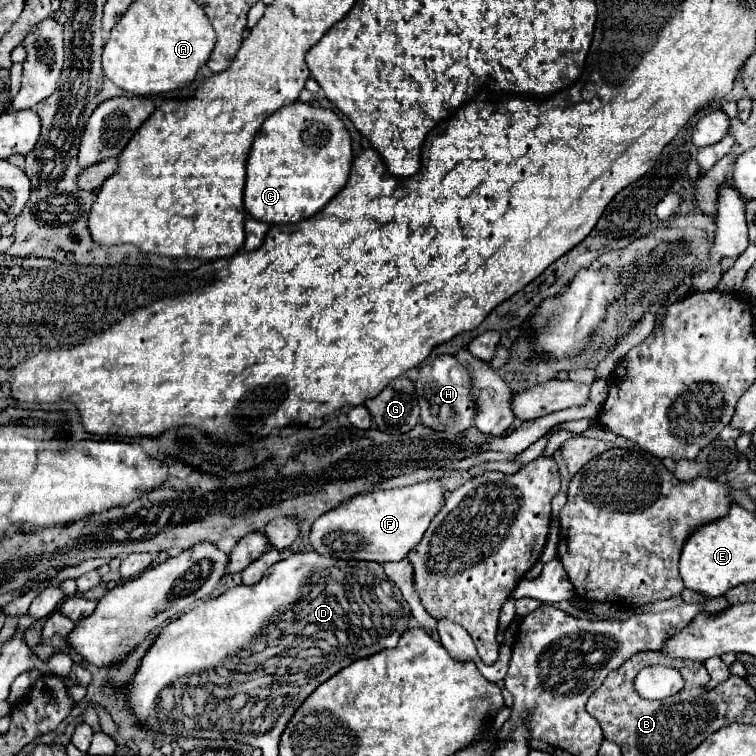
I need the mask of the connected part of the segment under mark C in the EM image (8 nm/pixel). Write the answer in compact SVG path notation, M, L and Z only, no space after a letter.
M299 100L279 108L263 122L249 150L245 210L265 224L297 224L315 216L347 184L351 156L351 136L333 110Z

